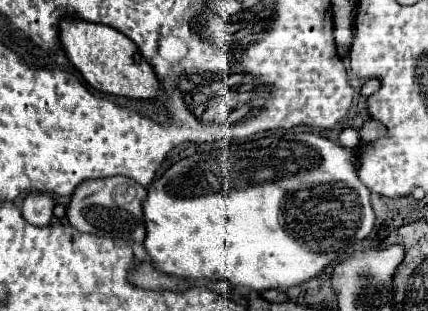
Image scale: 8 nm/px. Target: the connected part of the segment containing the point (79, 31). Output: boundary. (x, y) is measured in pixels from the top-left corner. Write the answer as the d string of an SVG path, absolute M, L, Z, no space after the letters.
M67 18L61 22L61 46L83 78L99 92L135 98L135 100L155 100L159 94L159 80L149 62L139 64L137 46L121 32L103 26Z

